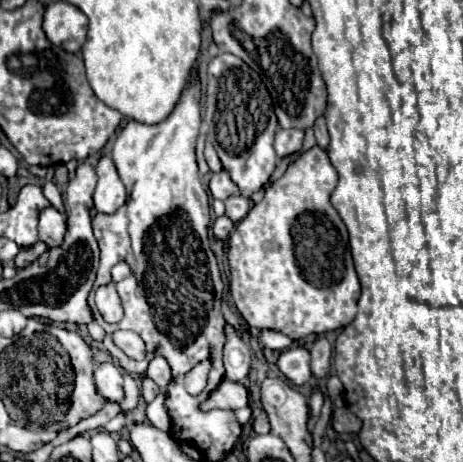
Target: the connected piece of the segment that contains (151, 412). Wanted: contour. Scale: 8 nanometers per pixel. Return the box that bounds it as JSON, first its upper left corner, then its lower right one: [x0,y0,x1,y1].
[145,394,171,432]

